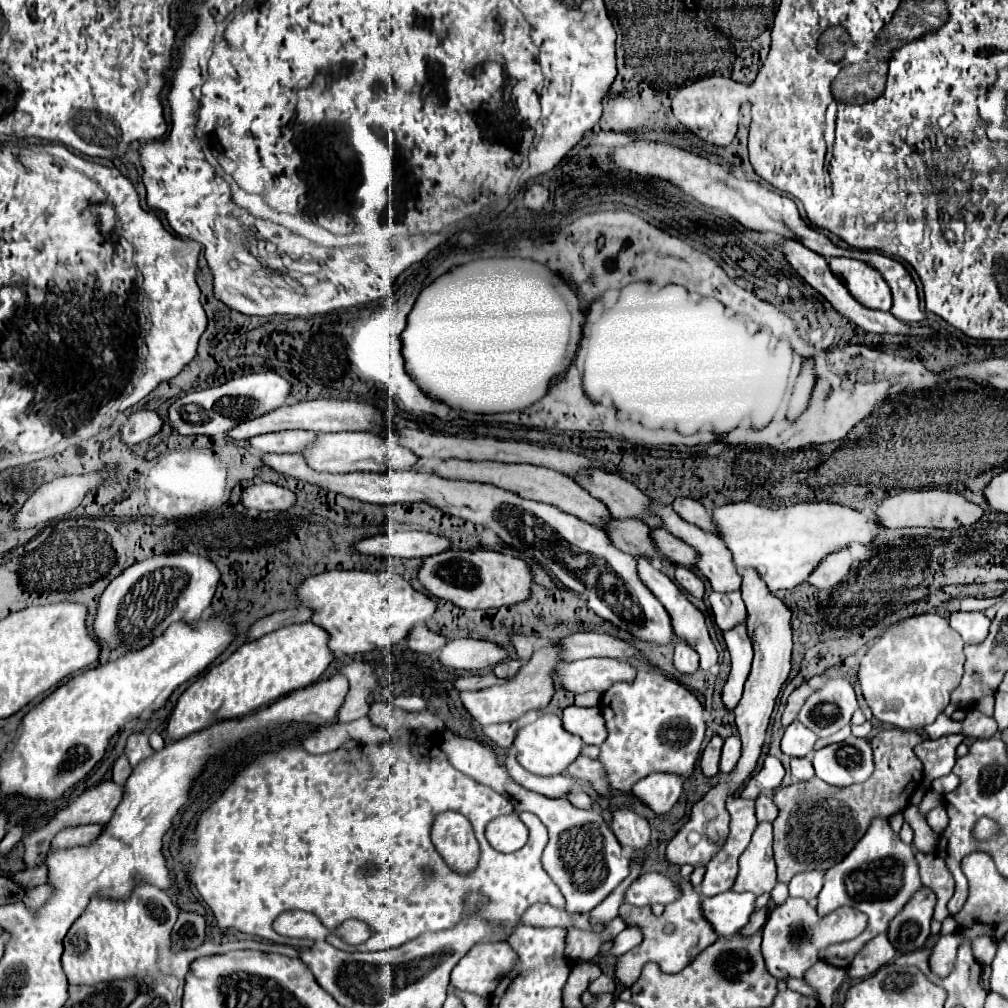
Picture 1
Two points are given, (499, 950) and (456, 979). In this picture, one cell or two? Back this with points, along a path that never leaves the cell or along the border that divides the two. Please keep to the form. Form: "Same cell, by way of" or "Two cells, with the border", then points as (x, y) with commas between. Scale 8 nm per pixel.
Same cell, by way of (476, 961)

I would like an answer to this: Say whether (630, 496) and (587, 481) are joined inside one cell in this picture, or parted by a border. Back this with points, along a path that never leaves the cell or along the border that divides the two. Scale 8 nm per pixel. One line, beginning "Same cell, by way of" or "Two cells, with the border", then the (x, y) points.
Same cell, by way of (608, 488)

